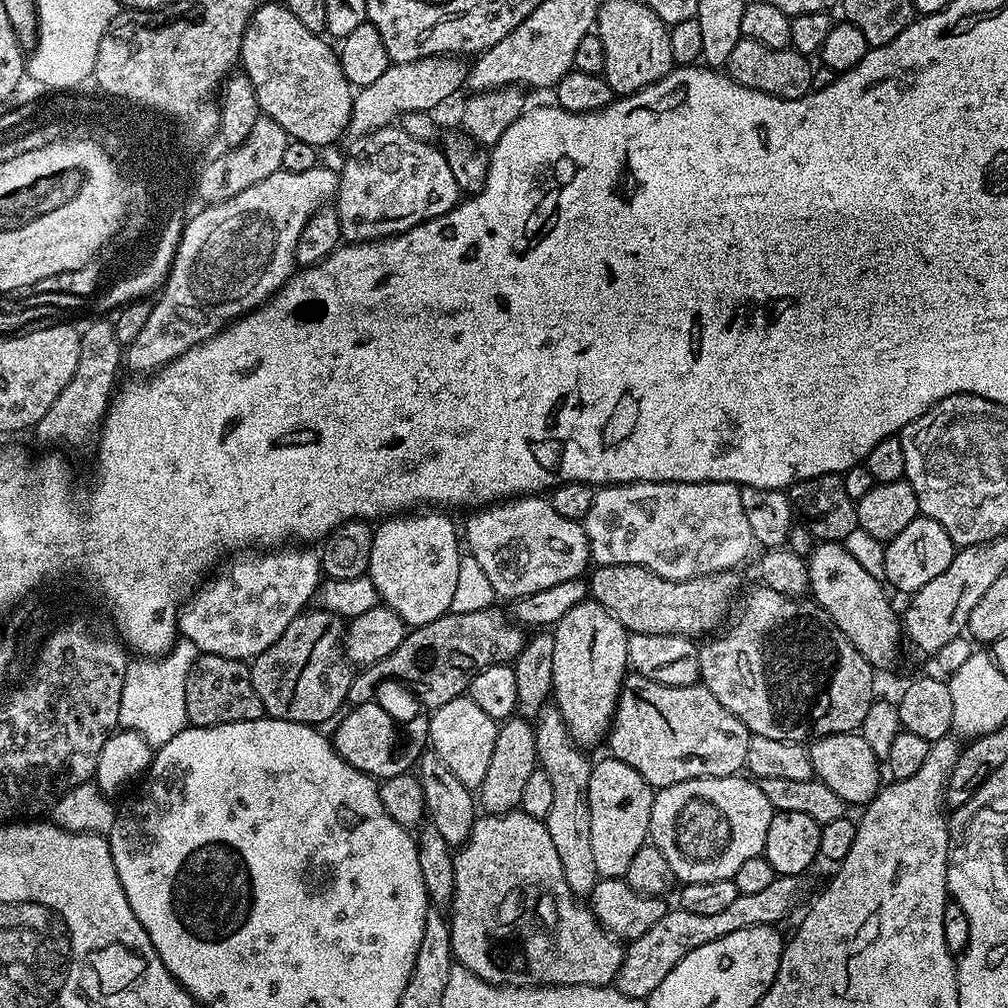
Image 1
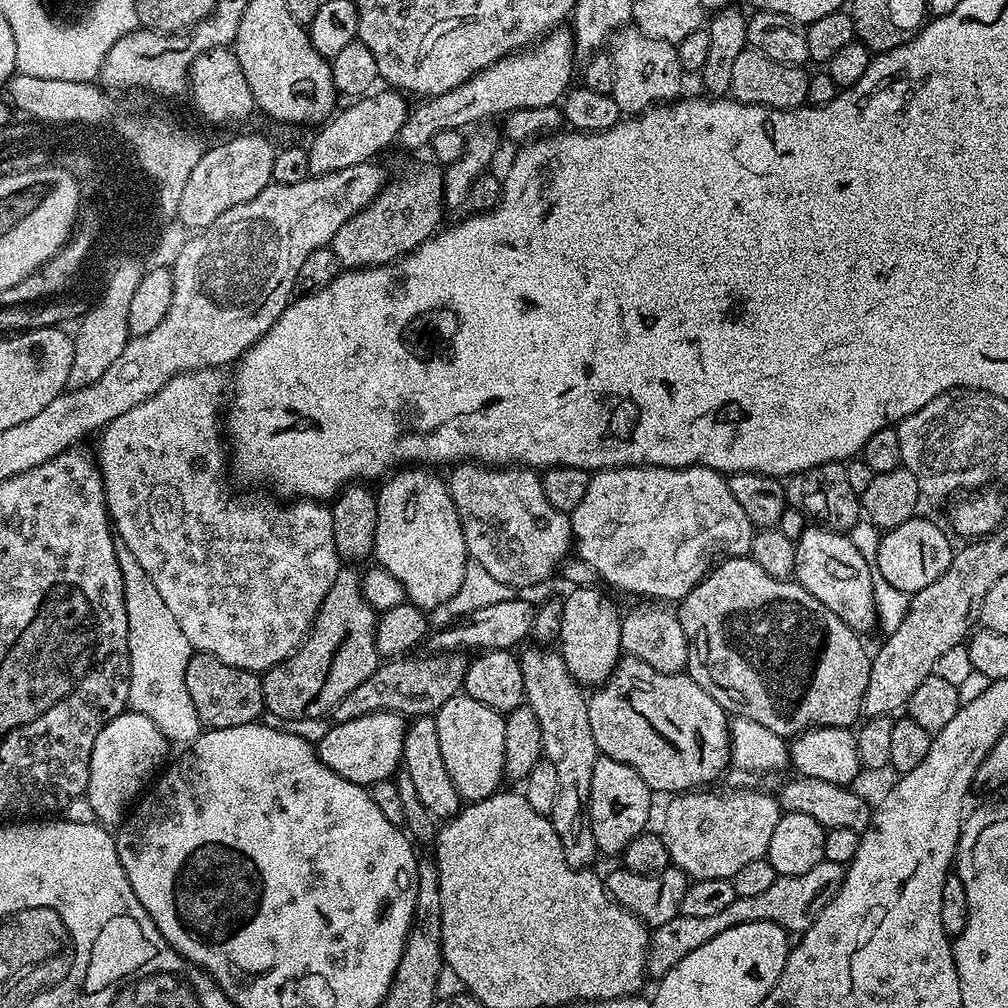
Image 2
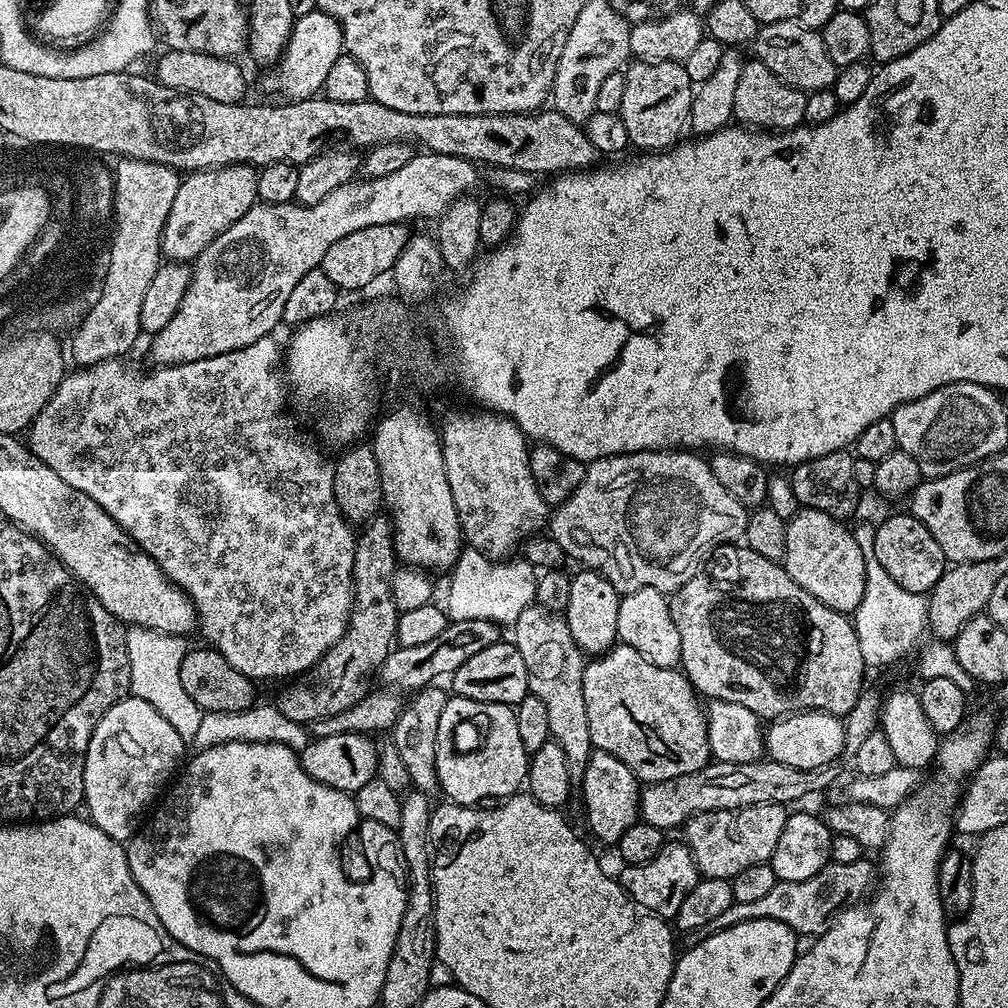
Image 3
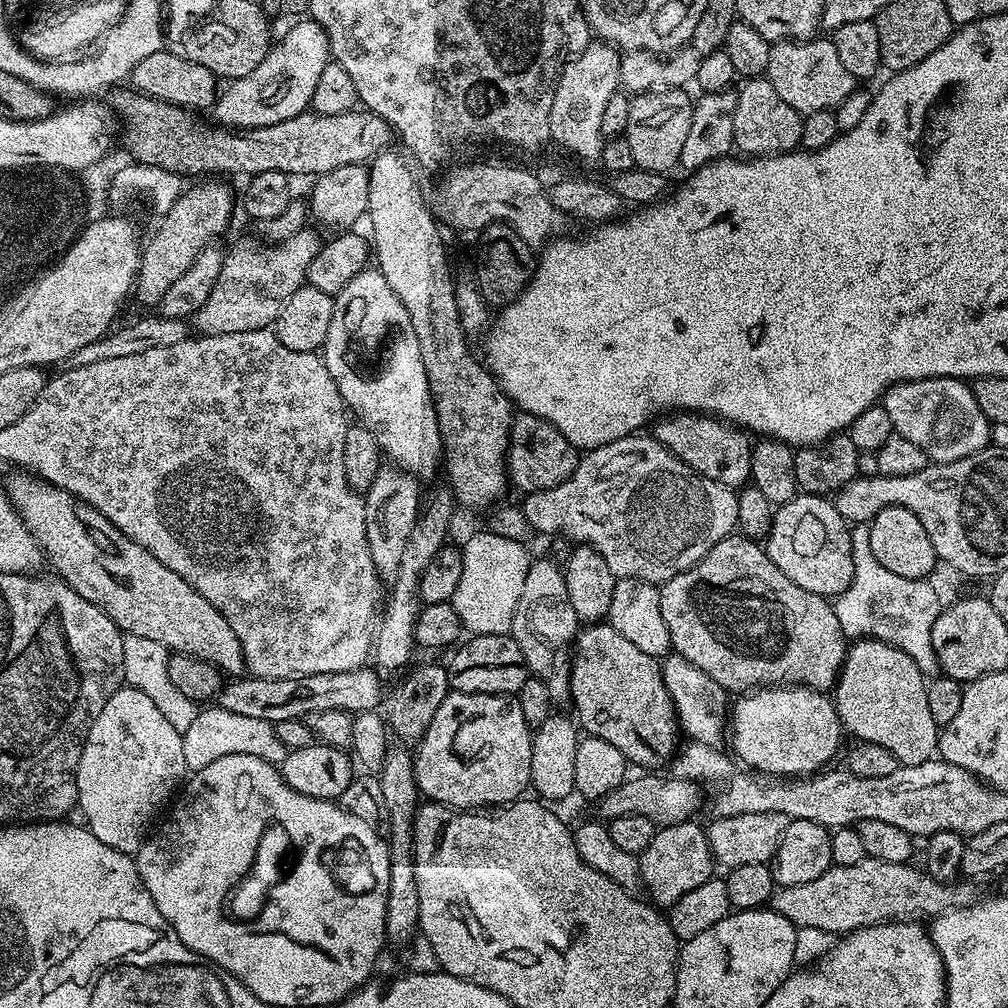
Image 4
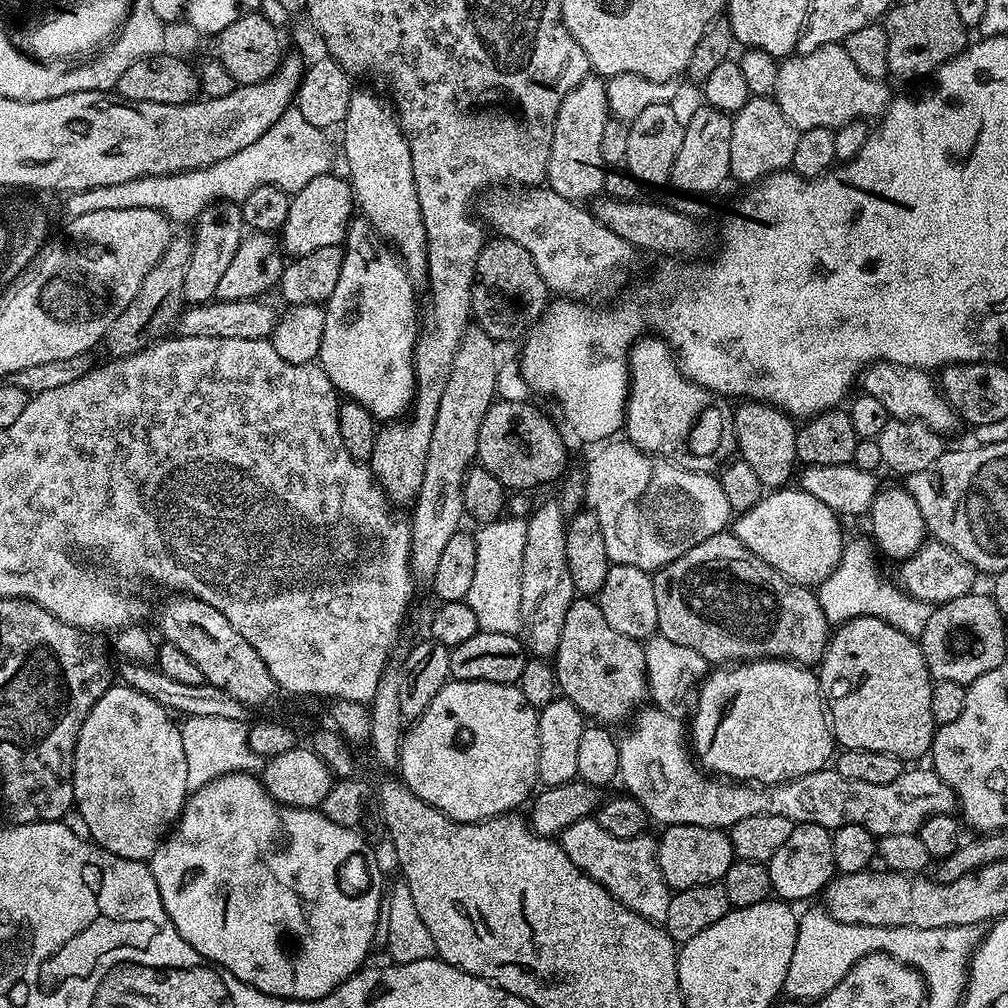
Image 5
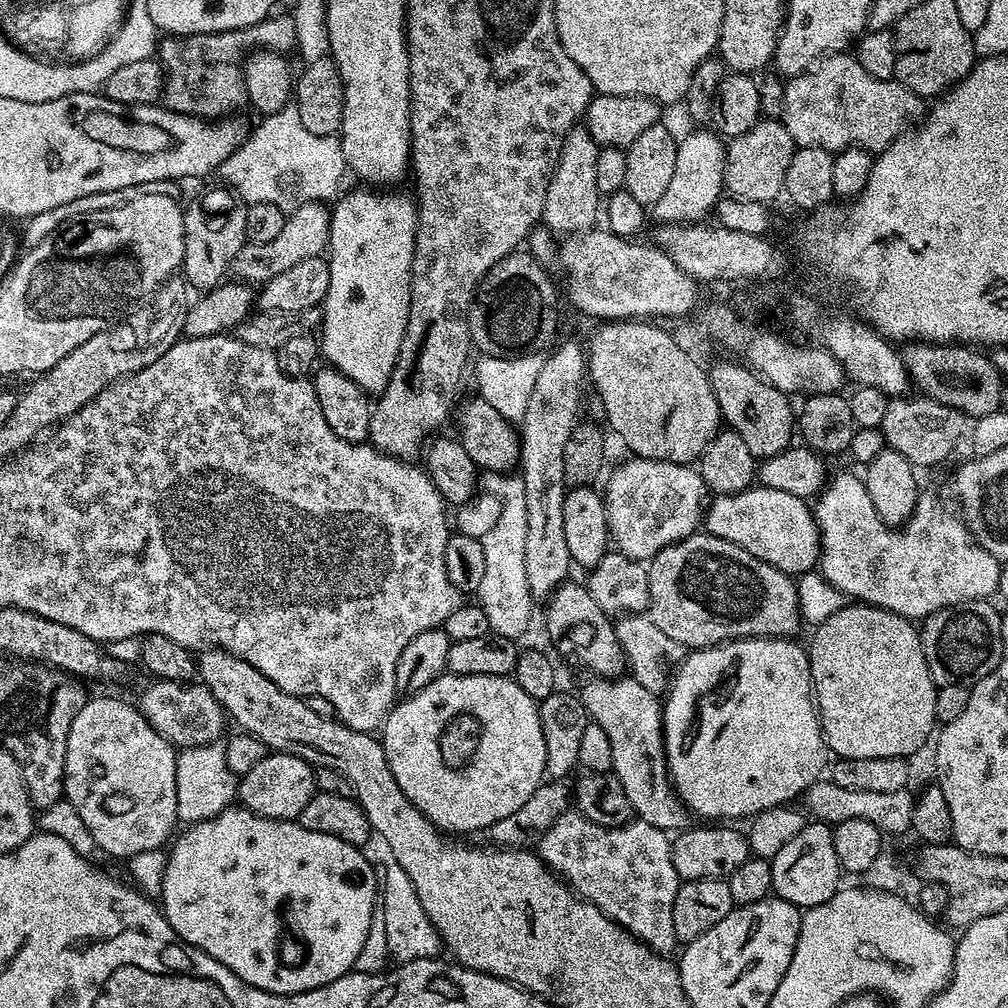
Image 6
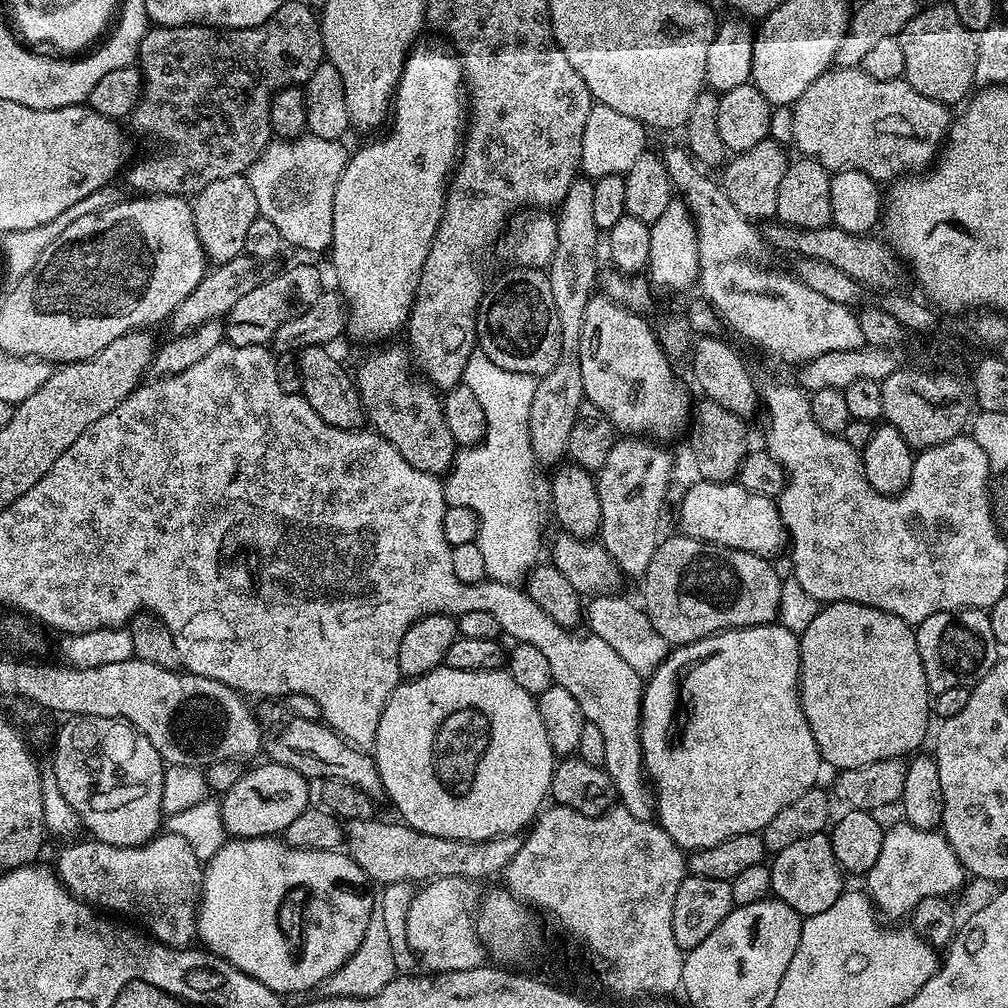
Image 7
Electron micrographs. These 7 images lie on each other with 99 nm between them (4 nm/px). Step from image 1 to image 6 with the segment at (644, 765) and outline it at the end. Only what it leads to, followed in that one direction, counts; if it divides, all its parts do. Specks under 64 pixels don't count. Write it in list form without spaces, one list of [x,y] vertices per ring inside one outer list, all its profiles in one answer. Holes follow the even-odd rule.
[[[565,582],[548,597],[544,612],[544,628],[548,631],[548,640],[552,643],[551,651],[557,657],[561,656],[568,664],[577,664],[580,668],[585,668],[588,674],[596,678],[620,678],[625,675],[626,661],[624,659],[624,651],[616,637],[616,629],[613,621],[610,619],[609,613],[602,610],[602,606],[598,606],[598,602],[594,602],[594,598],[590,598],[587,587],[583,583],[572,584],[573,582]]]

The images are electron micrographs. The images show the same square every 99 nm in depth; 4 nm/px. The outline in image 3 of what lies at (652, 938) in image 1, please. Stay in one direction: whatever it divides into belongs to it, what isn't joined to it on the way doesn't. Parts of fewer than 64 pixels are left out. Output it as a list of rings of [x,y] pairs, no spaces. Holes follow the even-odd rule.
[[[861,858],[858,862],[834,864],[829,862],[825,868],[818,870],[814,878],[806,878],[806,882],[786,882],[777,880],[762,899],[755,902],[733,902],[730,910],[726,910],[710,922],[707,931],[717,932],[723,928],[734,926],[738,922],[770,918],[774,922],[782,922],[790,926],[792,931],[800,936],[817,937],[828,929],[829,924],[840,915],[841,911],[867,897],[873,891],[874,881],[878,872],[868,858]]]

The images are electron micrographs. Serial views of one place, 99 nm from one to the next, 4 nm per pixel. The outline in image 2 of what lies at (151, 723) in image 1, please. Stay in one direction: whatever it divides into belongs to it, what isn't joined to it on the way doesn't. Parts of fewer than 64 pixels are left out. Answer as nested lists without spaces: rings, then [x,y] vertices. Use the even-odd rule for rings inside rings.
[[[121,547],[118,555],[120,569],[124,572],[124,601],[128,619],[128,653],[130,654],[128,708],[133,712],[146,714],[173,745],[187,746],[202,731],[198,710],[194,710],[194,702],[186,690],[186,666],[190,662],[194,650],[190,646],[186,634],[182,632],[182,626],[174,618],[174,614],[170,614],[170,610],[166,610],[166,602],[162,602],[162,594],[158,594],[154,582],[146,574],[146,570],[134,558],[131,547]]]

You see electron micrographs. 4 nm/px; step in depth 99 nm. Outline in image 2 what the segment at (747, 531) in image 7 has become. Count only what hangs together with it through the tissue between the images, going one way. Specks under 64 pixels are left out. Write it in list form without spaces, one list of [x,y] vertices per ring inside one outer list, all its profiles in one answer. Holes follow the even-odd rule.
[[[823,526],[805,528],[802,538],[795,540],[796,570],[795,579],[826,610],[834,610],[846,626],[850,626],[857,634],[865,634],[877,627],[878,594],[874,572],[867,565],[866,559],[858,552],[848,534],[832,532]],[[872,578],[874,581],[872,581]],[[876,583],[876,584],[875,584]]]

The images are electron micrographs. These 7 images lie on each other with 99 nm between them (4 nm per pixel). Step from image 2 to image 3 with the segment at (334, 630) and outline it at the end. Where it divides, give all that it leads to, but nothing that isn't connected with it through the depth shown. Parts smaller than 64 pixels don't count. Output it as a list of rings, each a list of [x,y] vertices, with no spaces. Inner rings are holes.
[[[381,514],[363,525],[356,538],[354,574],[352,575],[352,612],[348,616],[348,628],[342,634],[342,638],[338,638],[338,642],[334,642],[332,649],[311,669],[310,675],[307,677],[309,680],[305,684],[296,684],[300,682],[289,683],[292,685],[281,694],[278,705],[286,718],[308,726],[318,718],[342,713],[343,710],[354,706],[354,702],[358,702],[363,696],[368,695],[370,691],[368,683],[371,682],[372,676],[374,680],[374,677],[379,673],[389,652],[392,651],[396,639],[398,613],[392,597],[392,579],[397,567],[396,533],[392,530],[391,519],[387,515]]]

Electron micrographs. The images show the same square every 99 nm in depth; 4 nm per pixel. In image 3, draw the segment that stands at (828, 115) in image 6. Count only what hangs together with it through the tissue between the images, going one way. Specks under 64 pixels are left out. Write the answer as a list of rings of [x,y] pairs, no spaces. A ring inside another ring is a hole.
[[[794,20],[760,24],[754,41],[755,48],[755,59],[762,61],[778,79],[805,94],[831,89],[836,81],[838,69],[834,62],[830,62],[830,54],[826,54],[826,46],[817,29],[806,28]]]

